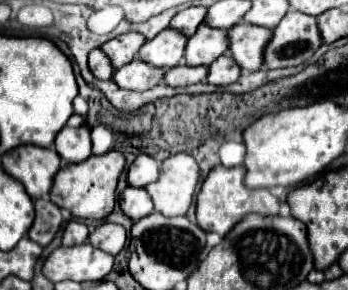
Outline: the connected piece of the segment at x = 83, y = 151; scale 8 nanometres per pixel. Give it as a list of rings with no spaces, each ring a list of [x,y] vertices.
[[[85,124],[79,128],[65,126],[55,138],[55,150],[69,164],[79,164],[79,162],[87,160],[91,156],[89,126],[85,126]]]

